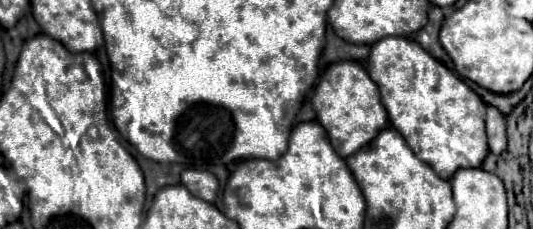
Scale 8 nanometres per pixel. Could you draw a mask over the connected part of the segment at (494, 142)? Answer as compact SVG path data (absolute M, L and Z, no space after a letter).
M488 107L486 133L488 133L490 151L494 155L500 155L506 149L506 117L496 107Z

